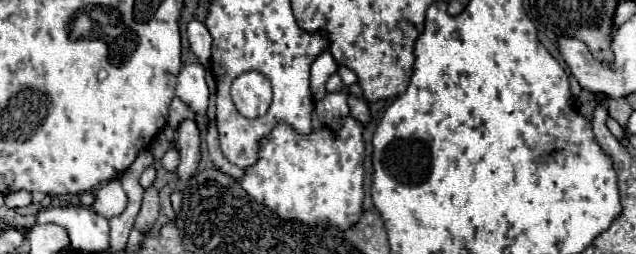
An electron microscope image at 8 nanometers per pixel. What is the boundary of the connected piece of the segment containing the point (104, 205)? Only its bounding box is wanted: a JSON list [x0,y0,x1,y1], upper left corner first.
[93,180,127,218]

